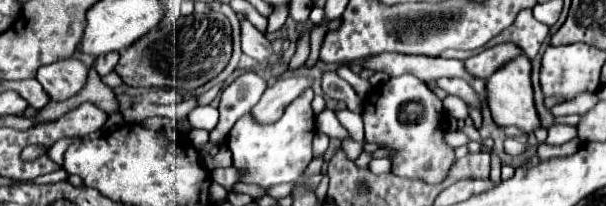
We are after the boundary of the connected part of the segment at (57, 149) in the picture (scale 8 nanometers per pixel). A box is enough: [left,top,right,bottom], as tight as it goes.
[48,137,84,165]

